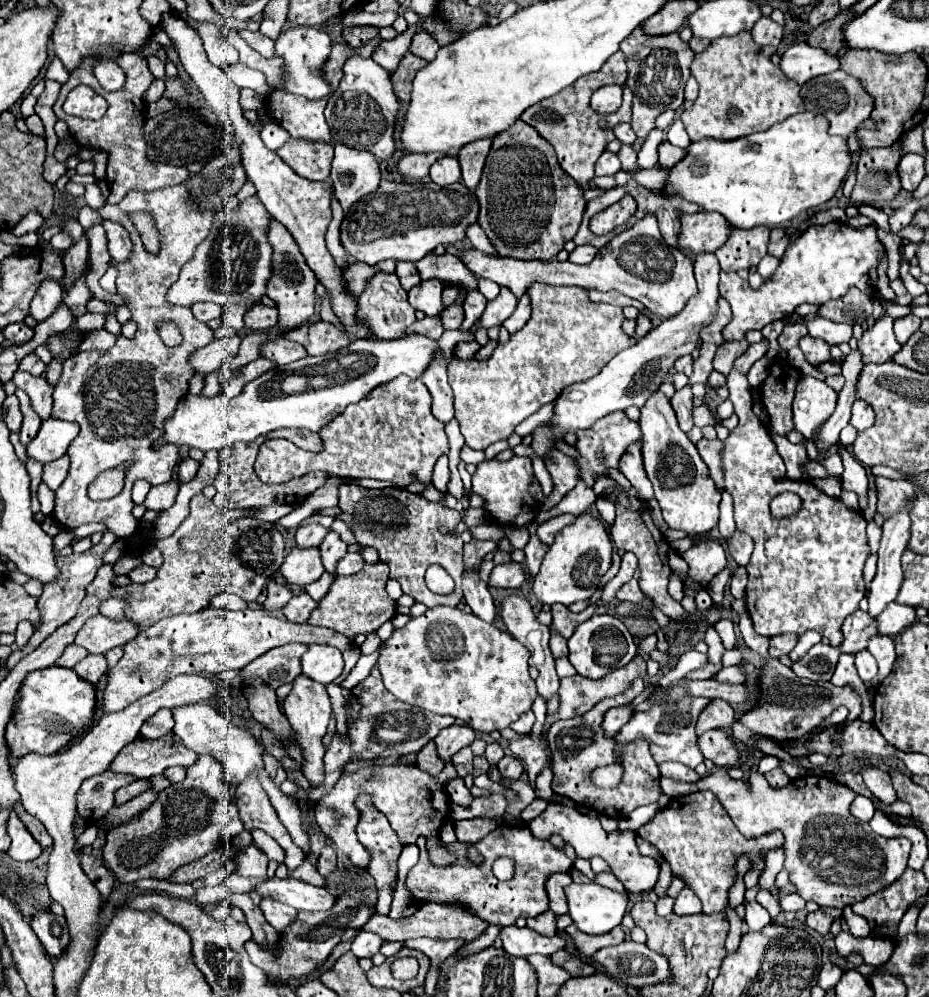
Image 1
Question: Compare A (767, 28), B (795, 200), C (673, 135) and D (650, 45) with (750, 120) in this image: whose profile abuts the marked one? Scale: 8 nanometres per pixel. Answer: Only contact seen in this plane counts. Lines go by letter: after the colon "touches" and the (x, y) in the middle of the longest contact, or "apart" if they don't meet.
A: touches (760, 44)
B: touches (749, 133)
C: touches (685, 130)
D: touches (690, 65)

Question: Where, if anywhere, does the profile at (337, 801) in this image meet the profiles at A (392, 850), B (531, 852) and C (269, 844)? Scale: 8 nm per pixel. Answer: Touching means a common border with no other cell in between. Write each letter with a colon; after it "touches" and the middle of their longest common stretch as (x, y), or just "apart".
A: touches (359, 841)
B: touches (428, 854)
C: apart

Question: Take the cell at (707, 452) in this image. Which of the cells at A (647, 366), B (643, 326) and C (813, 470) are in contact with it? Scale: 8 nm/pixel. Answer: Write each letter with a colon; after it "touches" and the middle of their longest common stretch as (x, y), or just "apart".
A: apart
B: apart
C: apart

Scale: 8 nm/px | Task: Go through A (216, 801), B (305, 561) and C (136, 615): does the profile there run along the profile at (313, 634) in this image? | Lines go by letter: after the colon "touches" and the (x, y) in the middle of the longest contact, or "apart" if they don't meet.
A: apart
B: apart
C: touches (174, 615)

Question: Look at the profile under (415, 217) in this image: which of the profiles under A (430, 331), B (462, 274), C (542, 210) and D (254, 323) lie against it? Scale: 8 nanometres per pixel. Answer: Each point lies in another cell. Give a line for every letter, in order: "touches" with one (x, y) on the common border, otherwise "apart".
A: apart
B: touches (422, 256)
C: touches (478, 205)
D: apart

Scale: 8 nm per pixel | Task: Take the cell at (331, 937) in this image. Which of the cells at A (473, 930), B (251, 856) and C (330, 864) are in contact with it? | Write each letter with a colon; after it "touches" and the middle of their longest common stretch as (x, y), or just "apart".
A: touches (368, 920)
B: apart
C: apart

